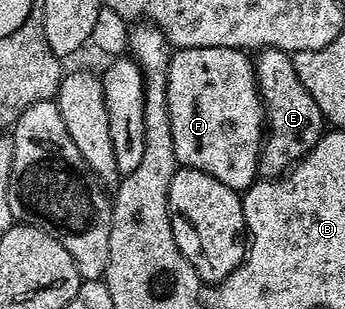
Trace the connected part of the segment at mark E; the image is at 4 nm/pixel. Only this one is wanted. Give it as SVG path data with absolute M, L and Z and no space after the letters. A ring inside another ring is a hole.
M278 48L260 49L255 56L255 71L257 92L265 105L267 121L267 131L257 159L257 174L261 178L276 178L284 176L321 141L327 125L319 106L315 106L315 98L311 98L311 94L307 94L307 86L299 82L290 53Z

